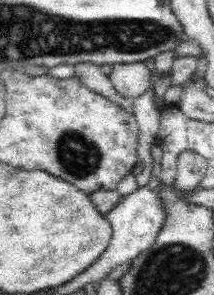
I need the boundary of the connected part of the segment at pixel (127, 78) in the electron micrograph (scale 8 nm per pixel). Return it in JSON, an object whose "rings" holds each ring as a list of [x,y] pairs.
{"rings":[[[142,61],[130,64],[113,64],[109,78],[118,94],[134,100],[152,88],[151,76],[152,72],[146,68],[146,64]]]}

